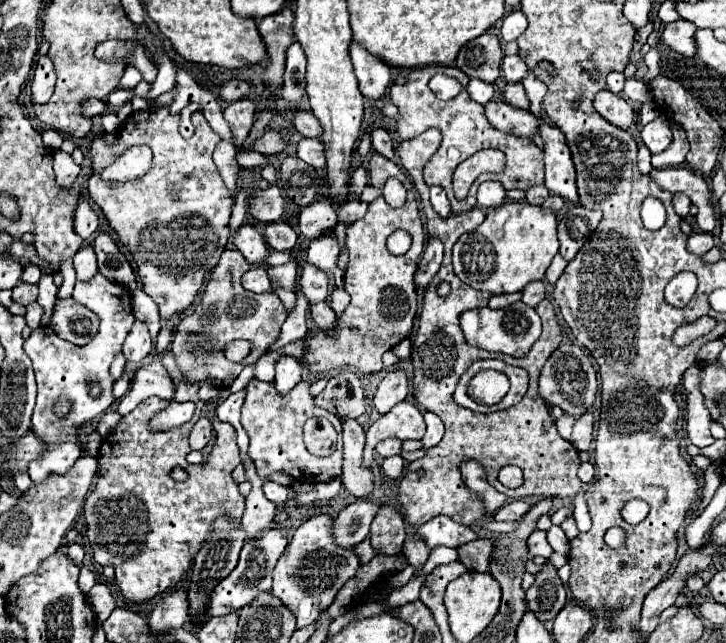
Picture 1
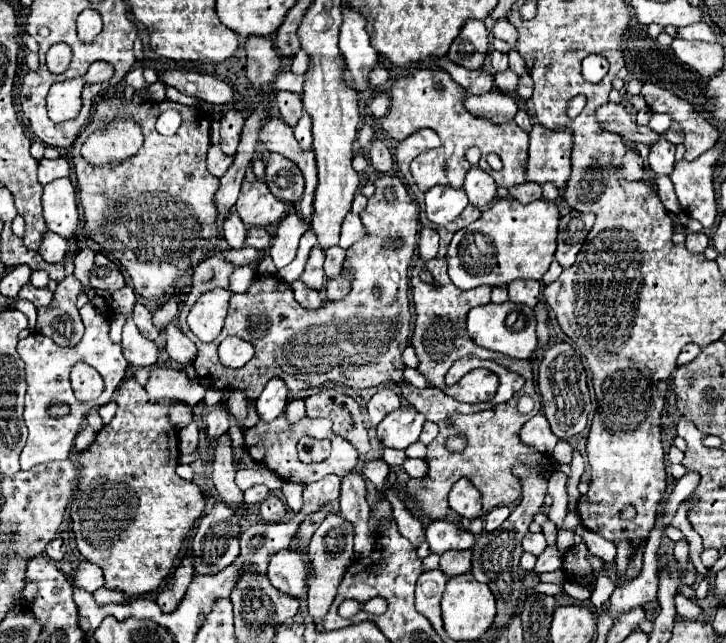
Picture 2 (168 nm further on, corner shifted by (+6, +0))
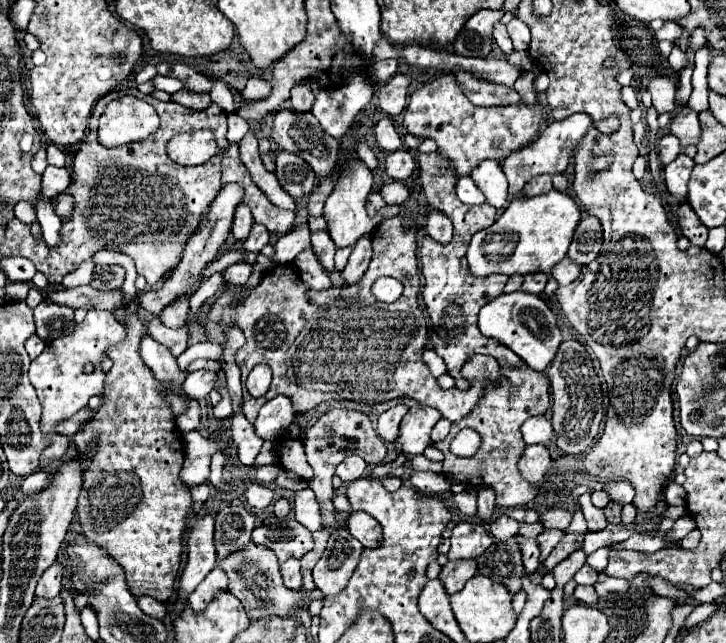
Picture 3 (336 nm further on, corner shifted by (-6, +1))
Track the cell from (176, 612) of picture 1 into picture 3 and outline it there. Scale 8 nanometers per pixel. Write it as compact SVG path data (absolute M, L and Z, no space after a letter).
M206 514L198 518L188 534L188 562L180 578L178 598L182 602L196 590L196 586L206 578L206 574L216 566L216 550L214 550L214 514Z

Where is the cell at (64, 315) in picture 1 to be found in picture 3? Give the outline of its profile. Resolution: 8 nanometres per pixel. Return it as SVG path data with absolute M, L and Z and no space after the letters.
M40 302L34 310L36 318L36 334L44 340L50 342L54 338L72 334L76 328L74 322L74 310L68 306L56 306L52 302Z

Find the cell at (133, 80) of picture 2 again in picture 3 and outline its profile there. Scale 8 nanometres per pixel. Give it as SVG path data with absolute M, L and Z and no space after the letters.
M160 74L152 78L152 84L154 84L158 90L164 90L164 92L168 92L168 94L174 94L174 92L178 92L178 90L184 88L184 84L182 84L180 80L170 78L170 76L160 76Z

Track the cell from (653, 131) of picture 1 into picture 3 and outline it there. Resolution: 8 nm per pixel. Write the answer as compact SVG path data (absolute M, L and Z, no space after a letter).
M680 154L676 160L664 166L664 182L668 186L668 192L674 194L680 202L686 200L686 194L688 194L686 184L688 184L692 166L694 166L694 160L688 158L686 154Z

